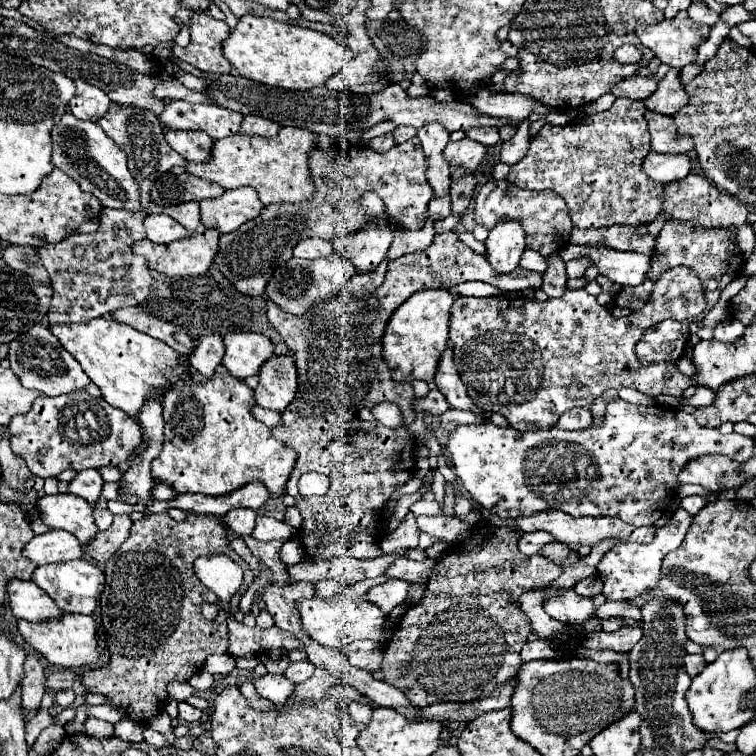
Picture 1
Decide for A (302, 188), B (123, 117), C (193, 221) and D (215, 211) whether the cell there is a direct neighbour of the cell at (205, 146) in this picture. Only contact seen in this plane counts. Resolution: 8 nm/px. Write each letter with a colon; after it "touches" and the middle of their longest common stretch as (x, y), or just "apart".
A: touches (208, 160)
B: touches (173, 148)
C: apart
D: apart

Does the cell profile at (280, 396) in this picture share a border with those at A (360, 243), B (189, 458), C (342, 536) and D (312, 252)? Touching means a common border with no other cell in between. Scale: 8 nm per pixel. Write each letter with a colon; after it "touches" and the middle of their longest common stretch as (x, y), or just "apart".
A: apart
B: touches (253, 397)
C: touches (298, 380)
D: apart

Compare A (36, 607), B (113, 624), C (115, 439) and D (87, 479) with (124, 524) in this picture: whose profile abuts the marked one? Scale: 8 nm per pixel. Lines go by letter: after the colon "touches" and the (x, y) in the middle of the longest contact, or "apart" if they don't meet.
A: apart
B: touches (120, 546)
C: apart
D: apart

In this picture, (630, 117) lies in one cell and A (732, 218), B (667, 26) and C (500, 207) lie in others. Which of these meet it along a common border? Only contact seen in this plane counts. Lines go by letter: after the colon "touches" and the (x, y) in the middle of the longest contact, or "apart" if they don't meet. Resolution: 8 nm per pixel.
A: touches (661, 207)
B: apart
C: touches (545, 189)

